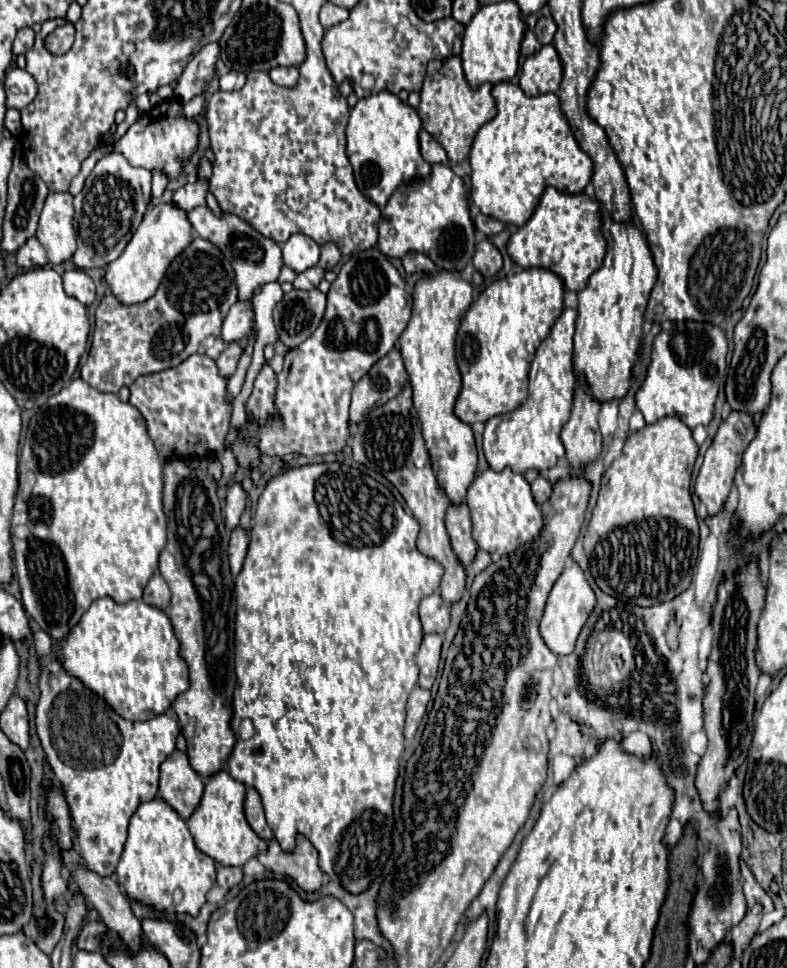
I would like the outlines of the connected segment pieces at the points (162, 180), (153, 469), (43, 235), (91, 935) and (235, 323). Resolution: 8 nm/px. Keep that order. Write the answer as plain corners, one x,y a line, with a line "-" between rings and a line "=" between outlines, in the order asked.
154,174
154,180
152,180
152,198
162,196
166,186
168,186
168,178
164,174
=
82,378
72,380
58,394
50,396
48,402
32,416
26,440
20,454
20,484
14,504
12,518
12,546
14,546
14,568
22,590
22,604
26,612
36,620
36,624
50,634
54,640
64,640
68,632
80,622
82,614
90,608
96,598
112,598
116,604
126,604
130,600
140,600
142,590
158,568
158,556
166,546
166,516
163,510
163,461
158,458
158,452
148,438
146,424
142,414
126,402
120,402
116,394
104,394
86,384
=
70,192
48,194
40,214
36,238
44,246
52,264
62,264
72,258
76,250
76,232
=
88,922
80,934
78,934
78,940
76,940
76,946
78,950
86,950
86,952
96,952
98,950
98,936
106,932
106,926
102,922
=
248,300
234,304
222,324
224,344
232,344
232,342
242,340
244,334
254,326
252,320
254,320
254,312
252,312
252,304

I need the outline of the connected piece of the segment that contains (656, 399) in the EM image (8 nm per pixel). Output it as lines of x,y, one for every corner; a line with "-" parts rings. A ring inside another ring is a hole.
664,322
660,334
652,344
652,362
646,370
646,378
636,392
636,408
644,414
648,424
664,416
678,416
690,430
698,424
708,426
714,416
714,402
718,396
718,382
726,374
726,352
728,342
724,332
708,322

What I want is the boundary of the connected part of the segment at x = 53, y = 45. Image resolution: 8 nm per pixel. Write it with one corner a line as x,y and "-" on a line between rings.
66,22
66,24
56,27
45,39
45,46
49,52
60,55
68,52
72,47
76,31
74,24

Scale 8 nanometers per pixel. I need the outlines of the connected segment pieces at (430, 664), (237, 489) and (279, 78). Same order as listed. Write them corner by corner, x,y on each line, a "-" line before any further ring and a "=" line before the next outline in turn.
426,634
422,640
422,646
416,654
416,662
420,666
420,680
418,684
422,688
432,688
438,672
440,662
440,648
442,648
442,636
440,634
=
230,482
228,484
228,494
226,494
226,508
224,508
224,522
228,532
232,532
234,528
238,528
240,524
240,516
246,508
246,492
242,488
240,482
=
278,66
278,68
272,68
272,70
270,70
270,78
272,78
272,82
278,84
278,86
292,88
292,86
298,84
300,72
298,72
296,66
290,66
290,68
282,68
282,66

